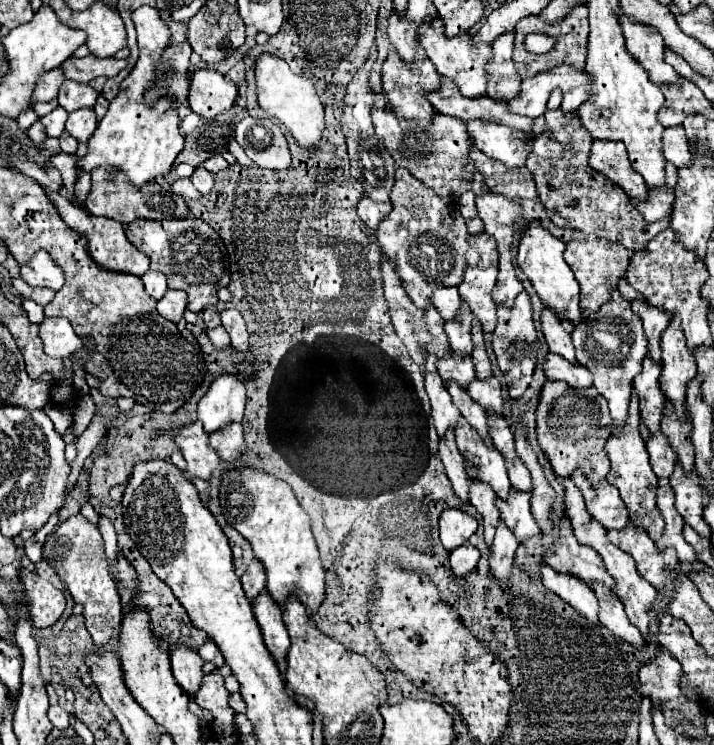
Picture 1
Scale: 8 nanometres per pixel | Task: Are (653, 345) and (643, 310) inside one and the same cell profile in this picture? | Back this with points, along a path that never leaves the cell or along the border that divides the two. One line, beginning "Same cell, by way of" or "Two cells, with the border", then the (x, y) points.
Same cell, by way of (649, 328)

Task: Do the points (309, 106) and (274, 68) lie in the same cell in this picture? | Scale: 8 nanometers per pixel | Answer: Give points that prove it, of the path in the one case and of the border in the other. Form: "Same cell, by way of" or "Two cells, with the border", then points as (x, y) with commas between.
Same cell, by way of (292, 88)

